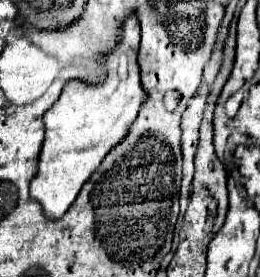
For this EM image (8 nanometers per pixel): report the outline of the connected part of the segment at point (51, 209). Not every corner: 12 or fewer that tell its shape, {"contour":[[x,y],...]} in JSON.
{"contour":[[130,16],[104,84],[68,82],[44,116],[30,196],[76,200],[146,98]]}

